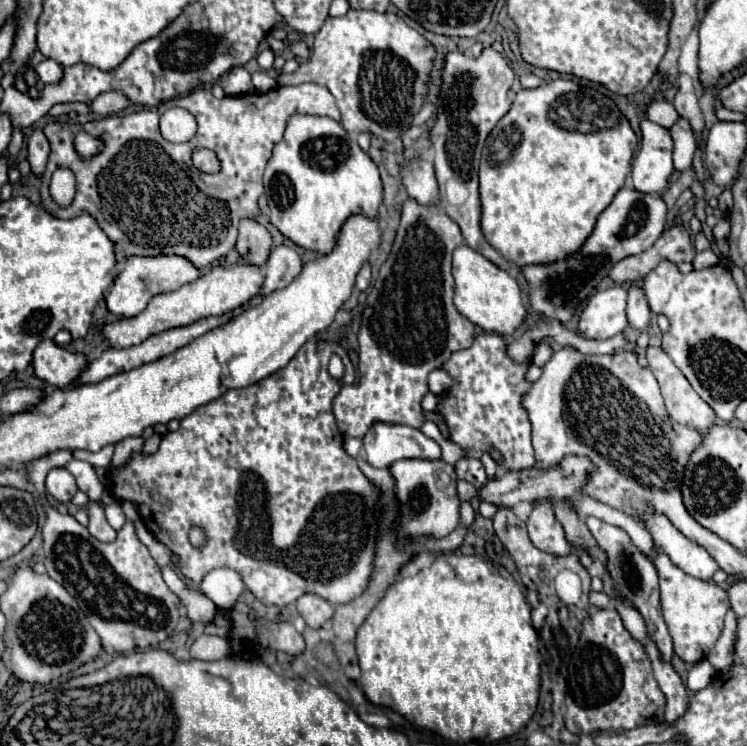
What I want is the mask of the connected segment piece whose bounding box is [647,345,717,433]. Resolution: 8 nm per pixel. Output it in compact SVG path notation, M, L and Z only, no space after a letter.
M647 347L647 361L649 361L649 369L653 371L659 387L661 387L661 395L665 399L665 409L669 419L687 425L691 429L697 429L701 433L705 433L711 425L715 425L715 411L695 393L695 389L689 385L689 381L685 379L685 375L675 367L675 363L661 351L661 347Z

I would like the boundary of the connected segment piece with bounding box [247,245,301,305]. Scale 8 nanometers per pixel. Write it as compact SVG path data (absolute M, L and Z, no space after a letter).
M279 245L273 247L269 253L269 259L265 263L265 283L261 289L259 297L253 297L247 305L255 305L255 301L261 301L263 295L275 291L275 289L283 289L287 287L301 269L301 257L287 245Z

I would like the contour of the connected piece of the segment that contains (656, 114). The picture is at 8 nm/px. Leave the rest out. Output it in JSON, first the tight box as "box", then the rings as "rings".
{"box":[647,101,679,129],"rings":[[[653,101],[647,107],[647,119],[669,129],[679,119],[679,113],[675,111],[675,107],[669,101]]]}

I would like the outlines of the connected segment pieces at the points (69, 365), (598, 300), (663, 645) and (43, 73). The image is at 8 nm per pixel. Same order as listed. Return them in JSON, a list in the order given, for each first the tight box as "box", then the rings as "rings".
[{"box":[33,339,85,387],"rings":[[[43,339],[33,351],[33,373],[55,387],[67,387],[85,365],[85,355],[73,355],[51,339]]]},{"box":[579,285,629,339],"rings":[[[619,285],[597,291],[579,319],[579,331],[587,339],[609,339],[629,325],[625,315],[627,291]]]},{"box":[587,517,673,661],"rings":[[[587,517],[587,527],[589,531],[593,533],[593,537],[597,539],[599,547],[607,553],[607,559],[609,559],[609,573],[615,581],[615,587],[619,589],[619,593],[623,593],[623,597],[631,599],[633,605],[639,609],[639,613],[643,615],[645,623],[647,623],[647,629],[651,633],[651,637],[655,639],[659,651],[663,653],[663,657],[667,657],[667,661],[671,661],[673,657],[673,645],[671,645],[671,635],[667,631],[667,625],[663,621],[663,613],[661,613],[661,607],[659,607],[659,599],[653,597],[651,599],[651,593],[657,591],[659,587],[659,581],[657,581],[657,569],[655,565],[651,563],[651,559],[647,559],[633,543],[631,539],[627,537],[627,533],[615,525],[609,525],[597,517]]]},{"box":[35,59,63,85],"rings":[[[45,59],[43,63],[39,63],[39,65],[35,65],[35,71],[37,71],[37,75],[39,75],[39,79],[45,83],[45,85],[53,85],[53,83],[59,83],[61,81],[61,77],[63,77],[63,67],[57,63],[57,61],[53,61],[53,59]]]}]

